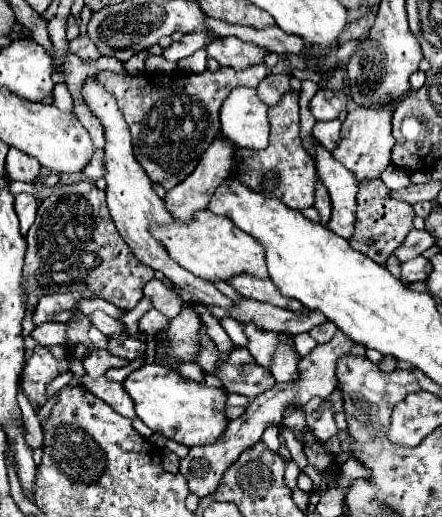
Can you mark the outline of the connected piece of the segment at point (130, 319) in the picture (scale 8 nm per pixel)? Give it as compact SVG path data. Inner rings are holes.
M145 296L140 300L140 302L130 311L126 312L122 316L122 322L125 323L126 327L129 329L130 334L137 338L136 332L138 332L138 321L148 310L152 308L152 303L149 298Z

